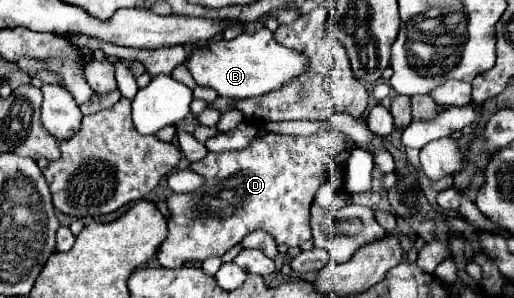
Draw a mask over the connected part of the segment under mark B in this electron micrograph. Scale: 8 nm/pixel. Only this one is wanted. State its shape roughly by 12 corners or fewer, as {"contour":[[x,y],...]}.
{"contour":[[266,27],[196,45],[194,81],[220,97],[280,89],[308,59]]}

